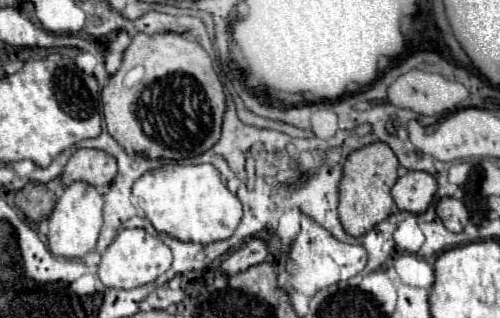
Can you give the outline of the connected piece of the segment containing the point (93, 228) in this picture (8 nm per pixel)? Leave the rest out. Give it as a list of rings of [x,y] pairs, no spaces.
[[[72,182],[70,186],[66,186],[48,218],[50,252],[64,258],[80,258],[88,250],[92,250],[96,246],[96,240],[102,228],[102,204],[104,204],[104,198],[96,186],[88,182]]]

